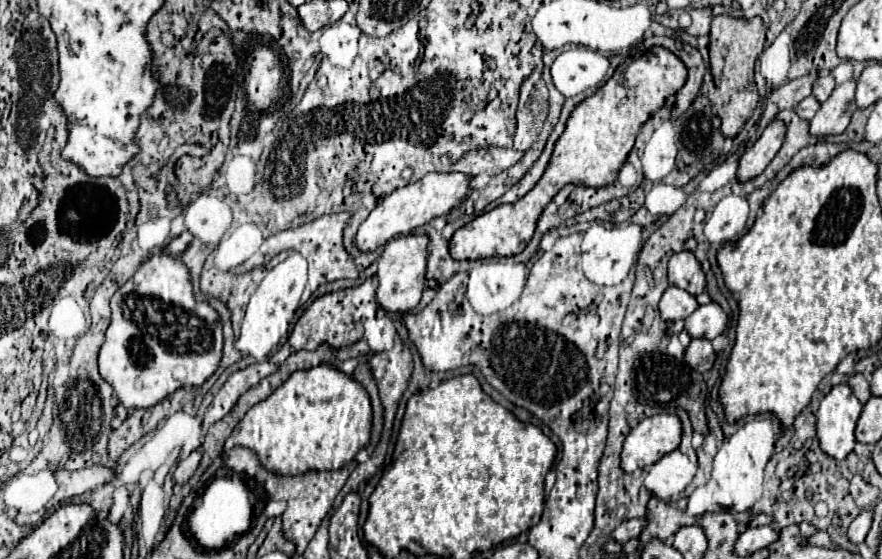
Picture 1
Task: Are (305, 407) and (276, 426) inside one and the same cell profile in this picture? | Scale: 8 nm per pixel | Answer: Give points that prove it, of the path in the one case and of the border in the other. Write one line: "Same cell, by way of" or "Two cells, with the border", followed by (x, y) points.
Same cell, by way of (305, 420)

